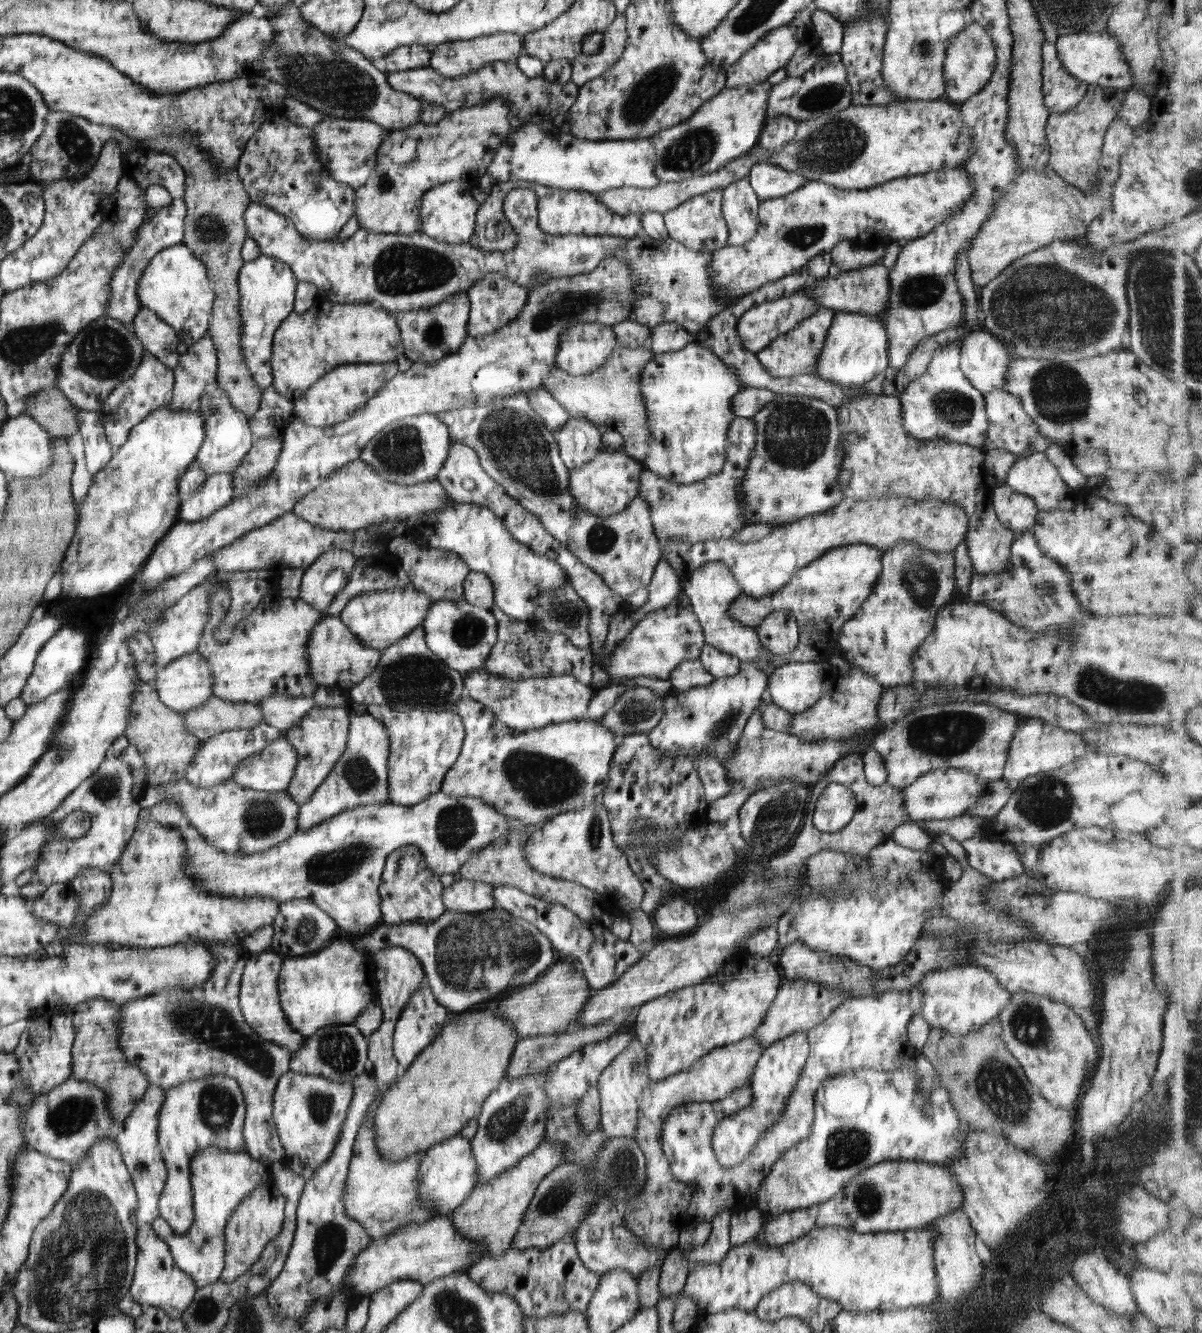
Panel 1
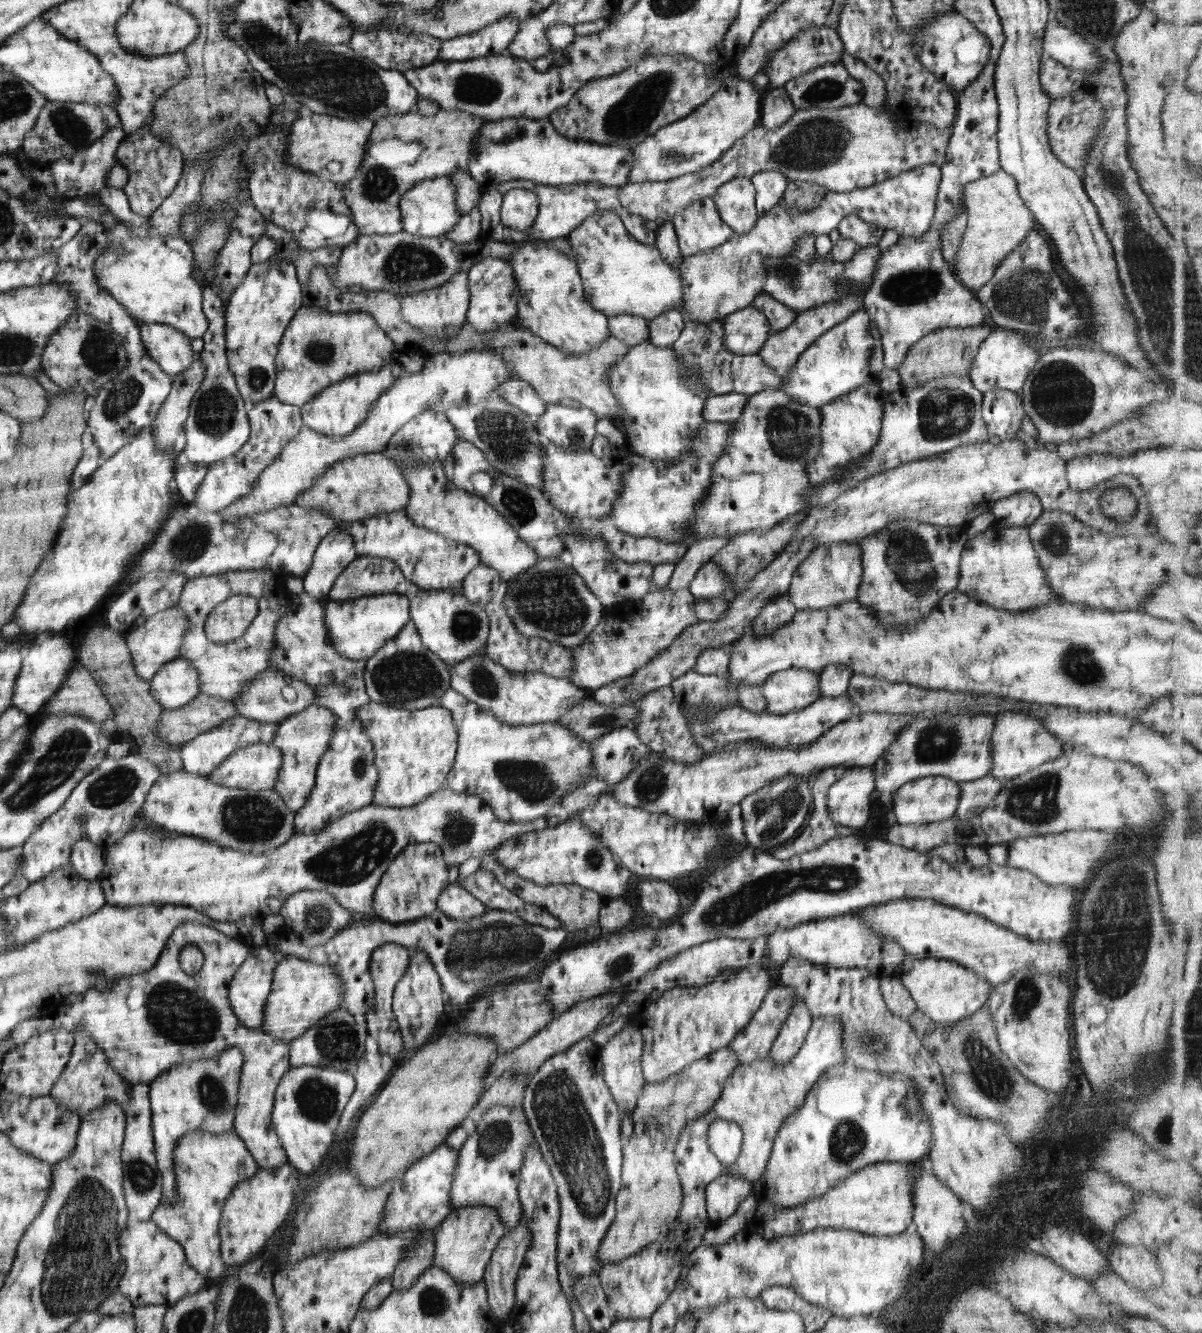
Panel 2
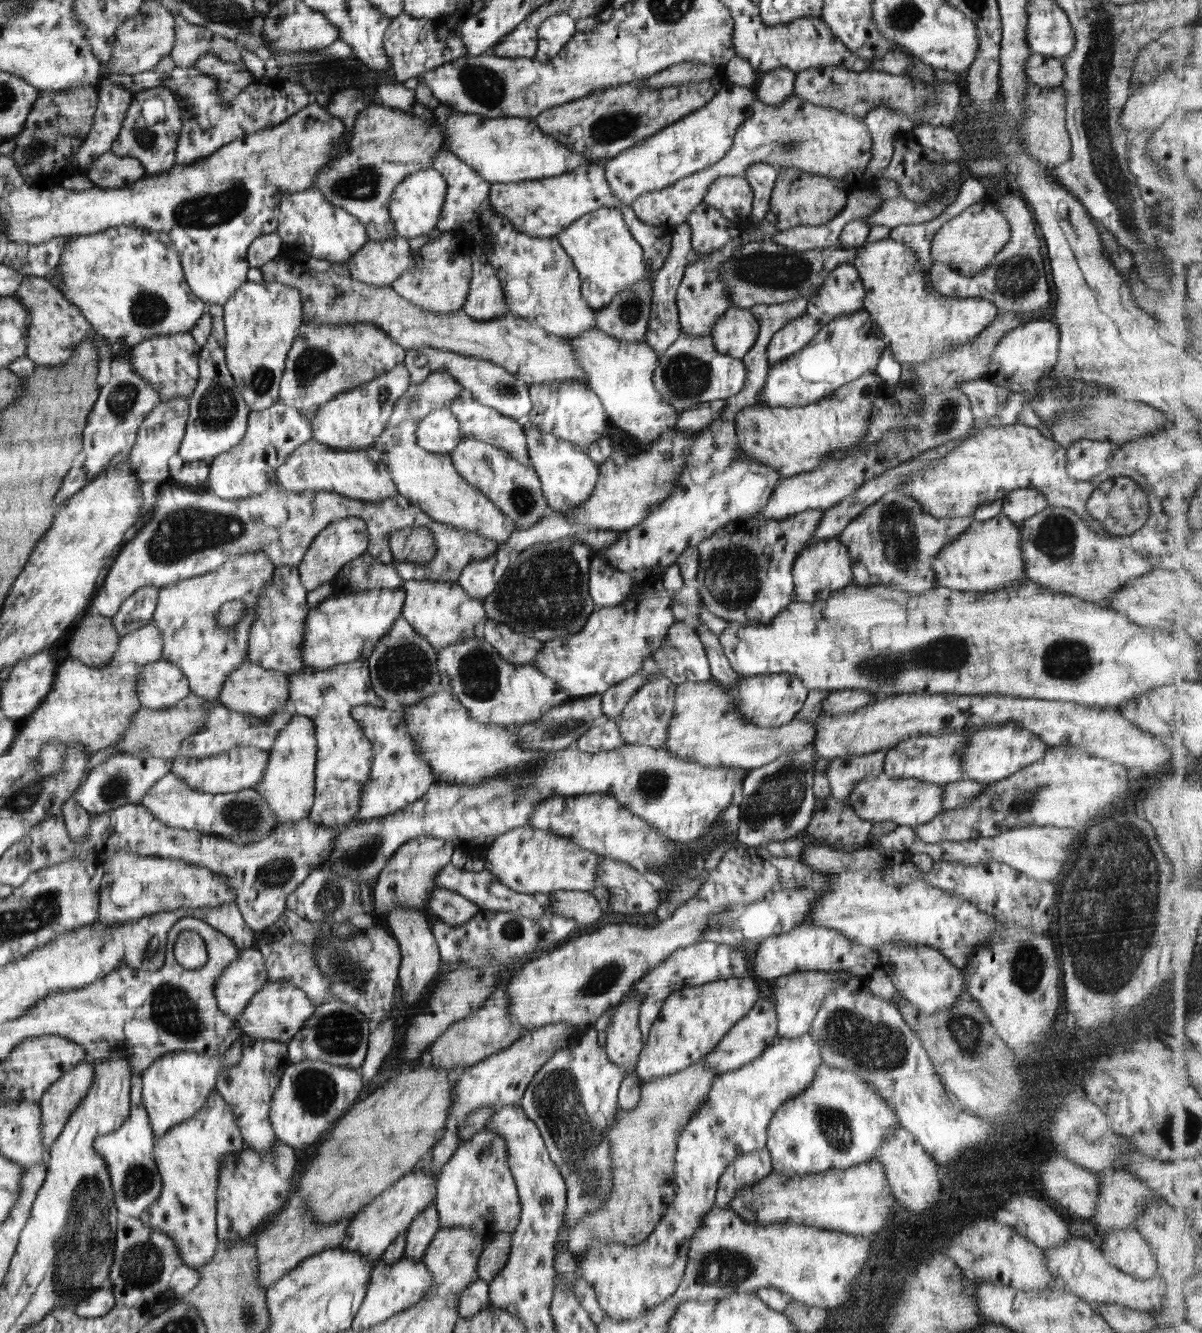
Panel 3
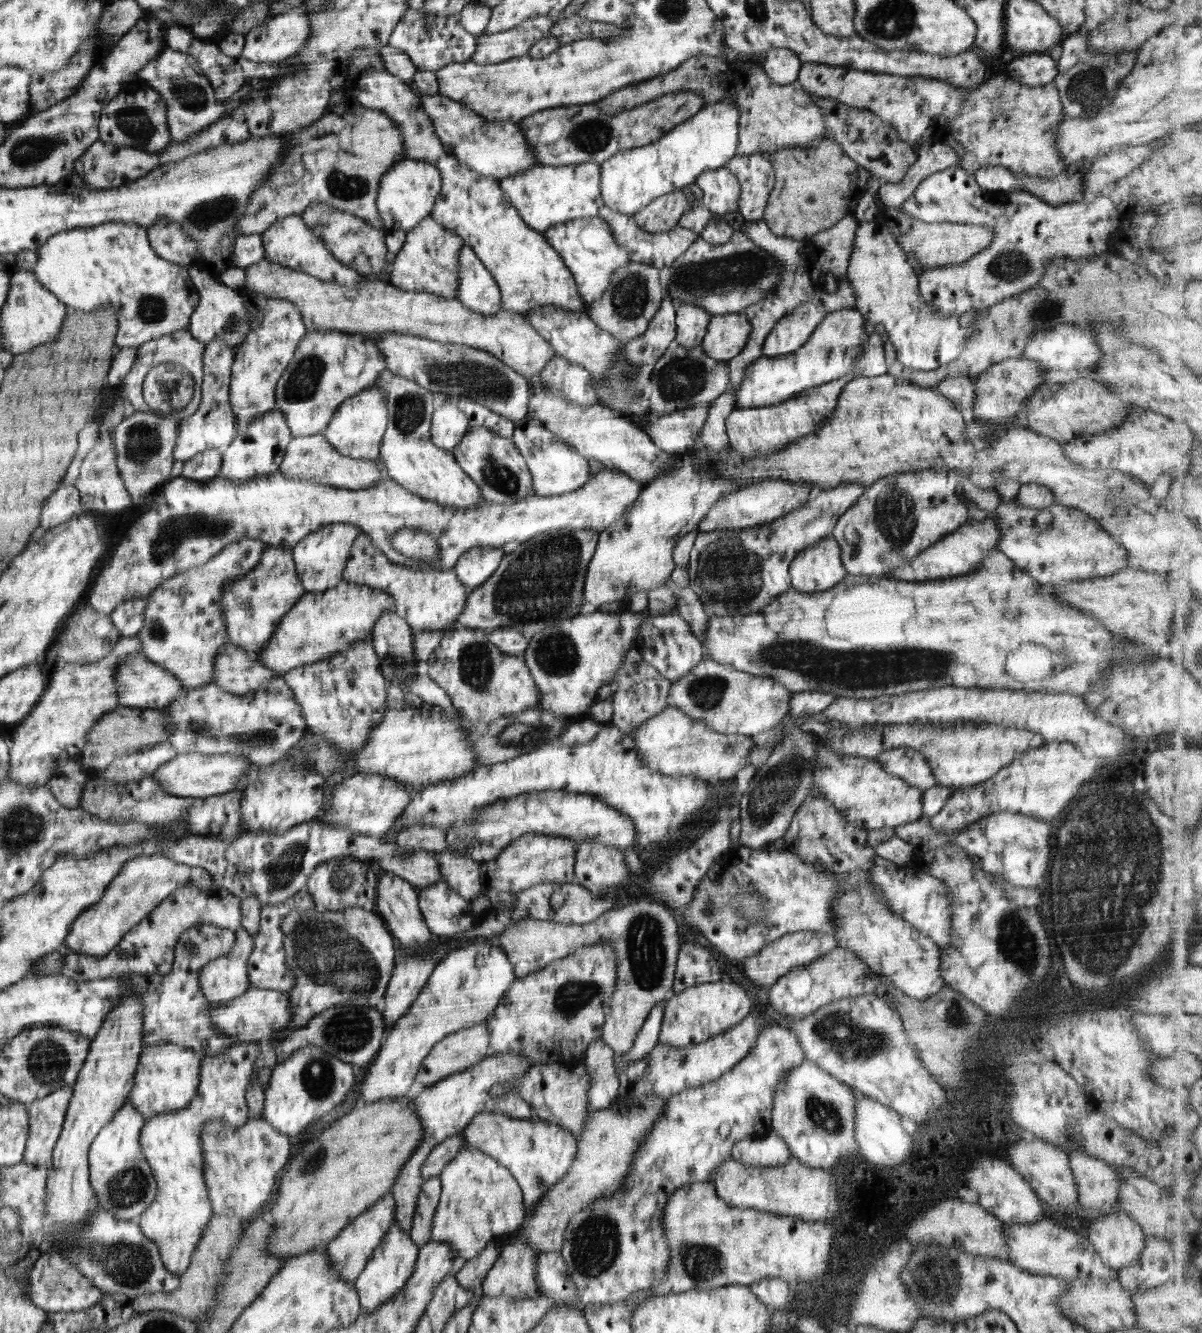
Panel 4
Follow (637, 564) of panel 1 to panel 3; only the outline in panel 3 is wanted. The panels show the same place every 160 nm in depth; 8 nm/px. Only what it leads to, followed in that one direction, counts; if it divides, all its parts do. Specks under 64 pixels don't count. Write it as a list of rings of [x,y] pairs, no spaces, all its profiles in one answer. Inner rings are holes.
[[[465,394],[459,395],[456,400],[451,401],[449,409],[451,414],[457,419],[457,423],[459,423],[461,438],[473,438],[492,444],[499,450],[506,452],[509,458],[514,458],[522,464],[528,464],[528,454],[521,421],[501,416],[494,408],[489,408],[487,405],[479,405],[473,397]],[[593,557],[588,562],[588,593],[595,609],[621,604],[634,585],[631,576],[614,569],[605,559]]]

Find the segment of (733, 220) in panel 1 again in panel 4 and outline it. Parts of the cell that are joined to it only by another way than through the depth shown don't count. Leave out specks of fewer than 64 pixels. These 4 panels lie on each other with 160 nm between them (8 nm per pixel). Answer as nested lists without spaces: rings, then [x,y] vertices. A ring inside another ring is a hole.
[[[725,166],[702,172],[692,187],[699,202],[713,215],[738,212],[740,186]]]

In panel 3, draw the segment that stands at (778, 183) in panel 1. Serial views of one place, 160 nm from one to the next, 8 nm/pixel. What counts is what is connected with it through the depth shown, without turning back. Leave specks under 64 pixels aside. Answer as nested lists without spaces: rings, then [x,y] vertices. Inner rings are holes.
[[[754,162],[742,174],[752,188],[750,219],[760,220],[769,217],[768,202],[778,171],[778,168],[764,162]]]

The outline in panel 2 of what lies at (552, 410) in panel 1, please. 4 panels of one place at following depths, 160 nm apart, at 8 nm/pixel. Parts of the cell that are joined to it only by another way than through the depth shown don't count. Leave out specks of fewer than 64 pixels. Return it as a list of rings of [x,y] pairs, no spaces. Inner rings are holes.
[[[518,379],[505,381],[495,389],[495,392],[499,392],[499,396],[505,402],[516,406],[524,412],[523,414],[531,417],[543,415],[547,407],[547,403],[537,396],[533,388]]]

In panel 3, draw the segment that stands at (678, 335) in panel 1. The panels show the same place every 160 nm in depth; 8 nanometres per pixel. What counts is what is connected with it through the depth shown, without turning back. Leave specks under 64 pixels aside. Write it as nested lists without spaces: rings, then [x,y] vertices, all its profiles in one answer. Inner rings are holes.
[[[683,223],[675,225],[670,229],[670,249],[661,263],[661,266],[654,271],[654,280],[650,296],[650,317],[646,326],[643,342],[652,348],[652,351],[661,354],[678,337],[680,324],[678,321],[678,310],[676,307],[676,288],[682,279],[686,256],[690,251],[689,227]]]

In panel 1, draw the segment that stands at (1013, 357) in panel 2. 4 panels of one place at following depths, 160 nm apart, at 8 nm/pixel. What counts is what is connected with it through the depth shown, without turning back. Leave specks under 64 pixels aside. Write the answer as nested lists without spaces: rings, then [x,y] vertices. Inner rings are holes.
[[[971,331],[959,340],[959,349],[959,368],[972,388],[984,396],[995,388],[1005,386],[1005,374],[1014,358],[1002,340],[995,338],[988,331]]]

